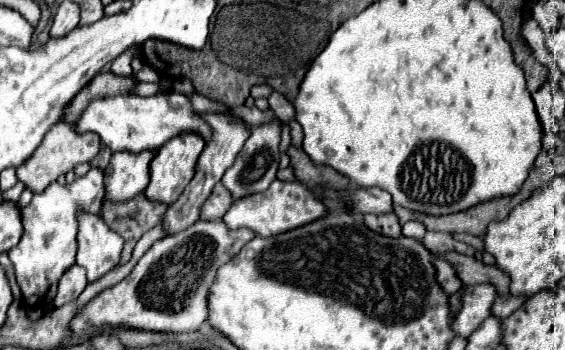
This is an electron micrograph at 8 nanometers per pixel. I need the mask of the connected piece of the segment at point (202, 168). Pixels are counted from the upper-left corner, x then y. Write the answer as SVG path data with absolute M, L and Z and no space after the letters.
M219 111L216 113L200 113L202 118L212 126L214 130L214 138L212 142L202 150L200 154L200 160L196 164L196 174L192 178L192 182L186 186L186 190L180 194L180 198L168 206L166 214L164 214L164 220L162 220L162 228L166 234L176 234L176 232L182 232L184 228L196 224L200 220L200 208L204 204L204 200L210 196L212 188L216 182L220 182L222 174L234 164L238 152L242 149L242 144L246 142L248 138L248 127L243 124L231 124L231 119L228 117L228 113L225 111Z

